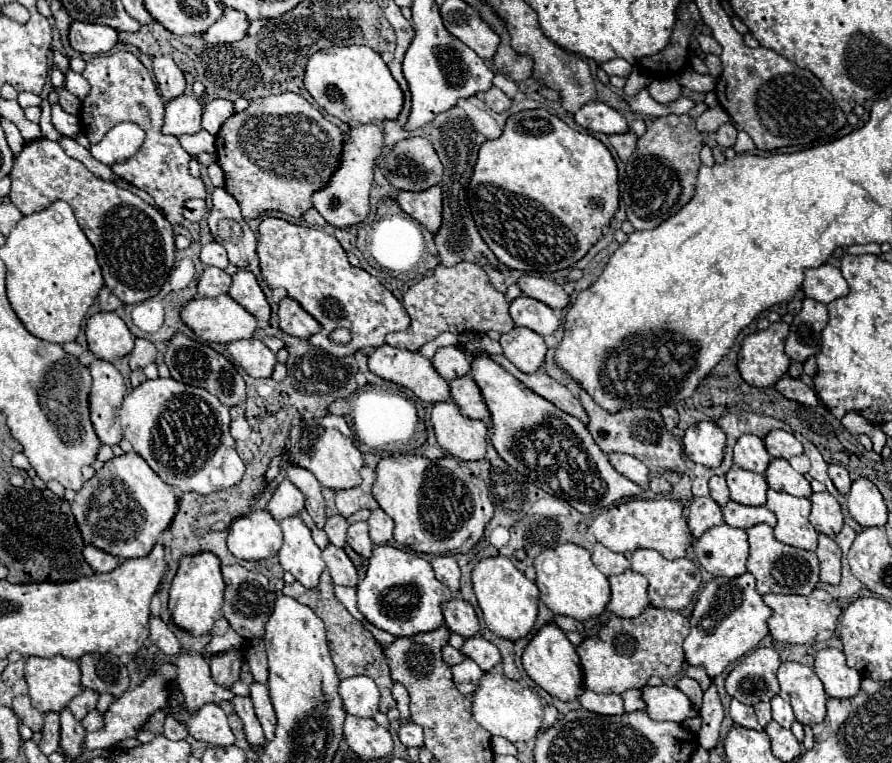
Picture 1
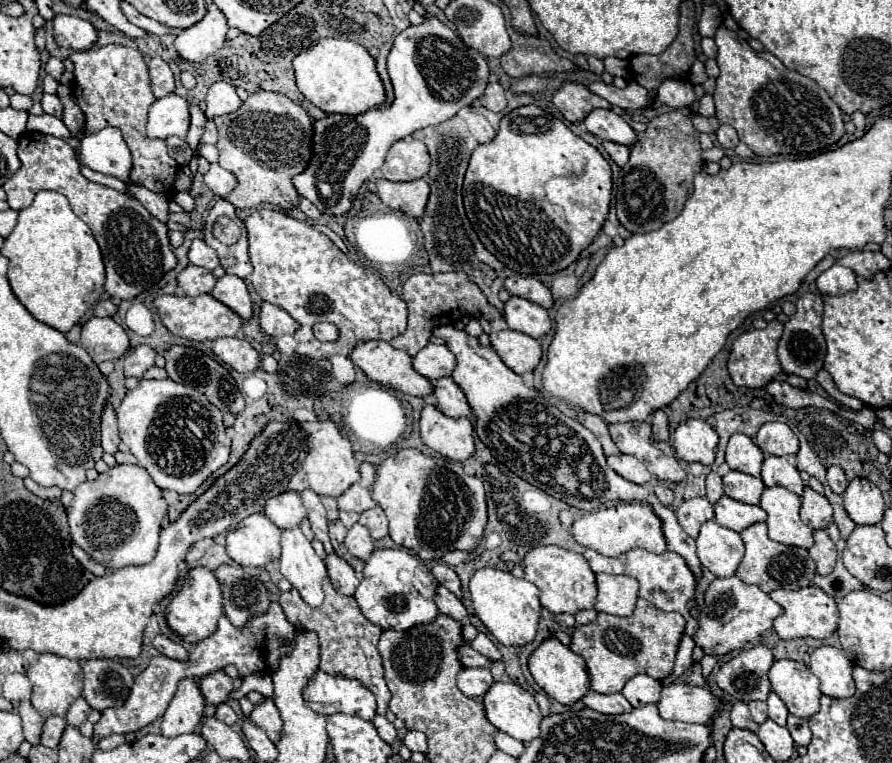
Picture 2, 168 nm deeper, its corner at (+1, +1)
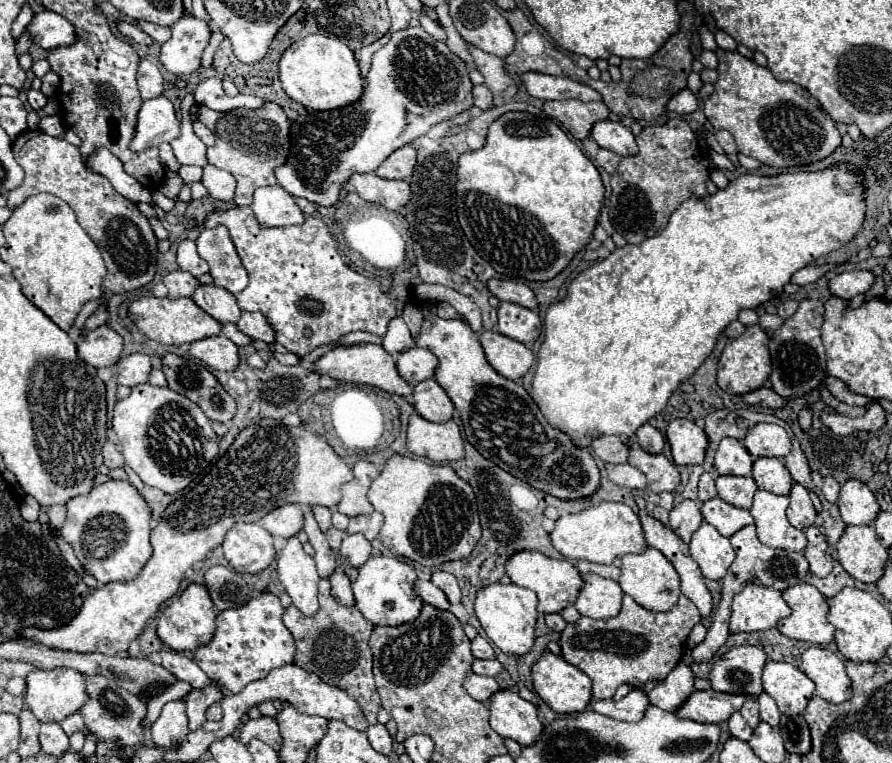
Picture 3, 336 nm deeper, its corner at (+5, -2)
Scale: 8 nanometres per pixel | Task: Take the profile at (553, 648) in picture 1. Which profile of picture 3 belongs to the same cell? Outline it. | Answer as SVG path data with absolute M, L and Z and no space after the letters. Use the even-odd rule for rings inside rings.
M548 650L532 664L532 682L534 682L534 690L538 692L538 696L554 712L560 712L560 714L584 712L588 708L590 698L592 698L590 678L582 670L578 670L576 666L566 662L562 656L556 656L556 654L548 652Z

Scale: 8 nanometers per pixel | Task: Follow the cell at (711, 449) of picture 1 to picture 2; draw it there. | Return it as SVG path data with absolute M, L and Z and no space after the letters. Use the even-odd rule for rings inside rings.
M704 419L682 421L674 431L676 455L682 461L698 461L702 465L712 465L716 455L718 433Z

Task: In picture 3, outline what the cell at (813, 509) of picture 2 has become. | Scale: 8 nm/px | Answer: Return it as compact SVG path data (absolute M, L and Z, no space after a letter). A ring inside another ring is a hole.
M794 484L792 490L790 490L790 506L788 506L788 520L792 526L800 528L800 530L806 530L808 526L814 524L816 520L816 510L814 510L814 504L810 500L810 494L804 486L800 484Z

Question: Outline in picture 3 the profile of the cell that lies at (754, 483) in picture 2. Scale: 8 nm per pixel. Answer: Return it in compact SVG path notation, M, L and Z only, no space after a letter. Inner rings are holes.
M718 476L716 488L722 500L738 508L750 508L754 492L758 490L756 482L744 476Z

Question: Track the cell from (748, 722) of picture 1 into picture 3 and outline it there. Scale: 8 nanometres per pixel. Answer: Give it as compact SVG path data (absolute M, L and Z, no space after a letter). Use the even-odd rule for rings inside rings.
M734 712L730 716L728 728L730 728L730 734L740 740L750 740L750 736L752 736L752 728L746 724L746 720L740 716L740 712Z

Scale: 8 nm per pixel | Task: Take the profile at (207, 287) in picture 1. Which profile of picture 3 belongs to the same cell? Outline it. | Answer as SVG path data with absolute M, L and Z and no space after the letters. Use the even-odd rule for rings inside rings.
M170 272L164 276L164 284L168 288L168 298L182 298L182 296L192 296L196 288L200 286L198 278L192 276L190 272Z

